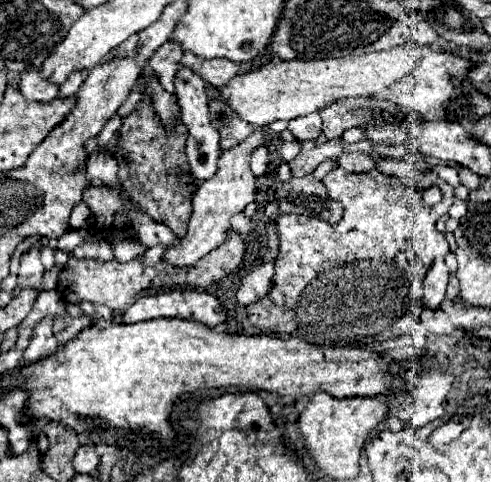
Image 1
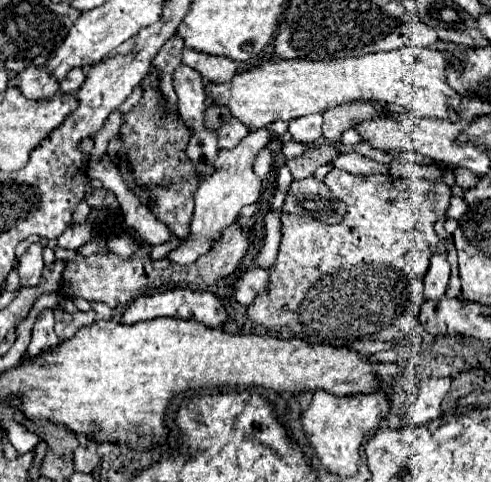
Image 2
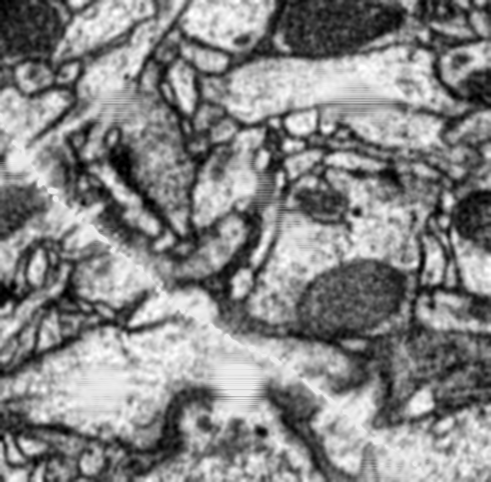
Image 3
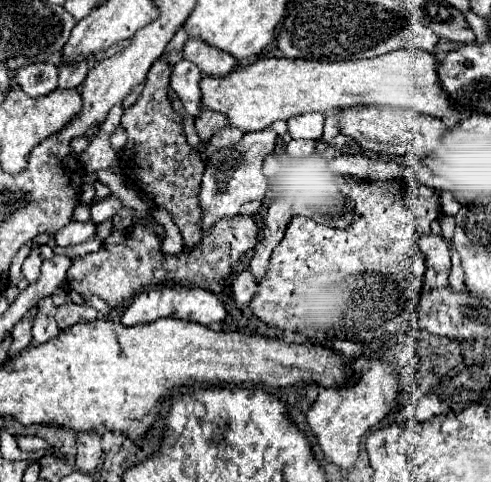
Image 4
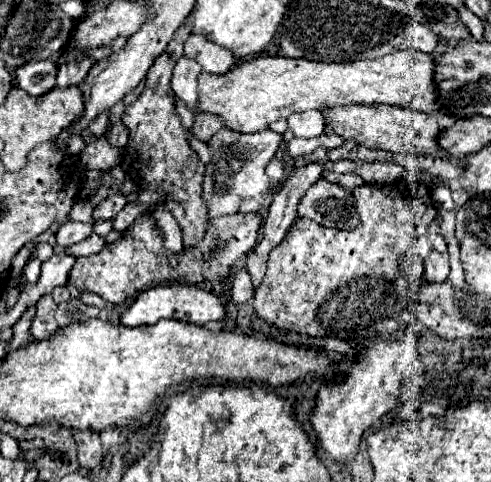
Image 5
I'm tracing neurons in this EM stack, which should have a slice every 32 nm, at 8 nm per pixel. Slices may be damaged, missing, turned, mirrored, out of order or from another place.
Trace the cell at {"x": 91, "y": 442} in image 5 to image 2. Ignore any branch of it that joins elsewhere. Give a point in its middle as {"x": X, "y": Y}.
{"x": 86, "y": 461}

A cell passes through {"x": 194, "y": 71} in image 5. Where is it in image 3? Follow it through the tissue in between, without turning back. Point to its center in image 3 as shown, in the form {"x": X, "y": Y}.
{"x": 183, "y": 80}

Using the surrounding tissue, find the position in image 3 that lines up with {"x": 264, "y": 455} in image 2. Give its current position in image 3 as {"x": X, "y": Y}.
{"x": 269, "y": 459}

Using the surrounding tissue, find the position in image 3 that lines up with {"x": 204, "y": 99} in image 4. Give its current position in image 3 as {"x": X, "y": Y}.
{"x": 199, "y": 95}

